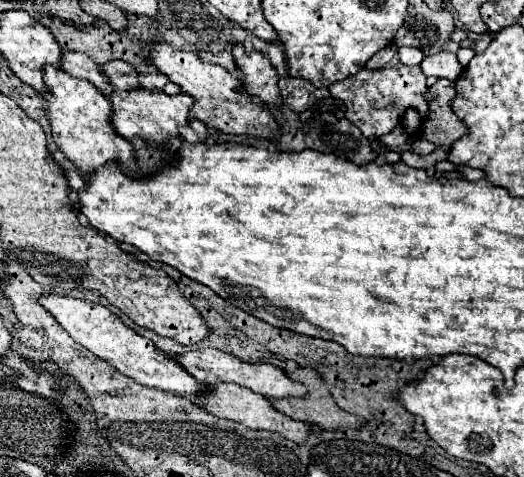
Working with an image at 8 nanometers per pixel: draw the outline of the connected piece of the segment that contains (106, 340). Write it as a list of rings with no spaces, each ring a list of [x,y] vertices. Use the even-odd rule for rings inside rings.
[[[43,293],[39,297],[39,305],[45,307],[55,317],[55,321],[71,335],[75,343],[83,345],[85,349],[101,357],[103,361],[111,363],[117,371],[135,379],[137,383],[161,389],[165,393],[175,393],[187,399],[193,399],[193,395],[199,395],[205,389],[205,385],[193,379],[183,367],[177,367],[177,363],[173,363],[165,353],[157,351],[157,347],[149,339],[125,327],[123,321],[117,315],[113,315],[107,307],[97,305],[97,303],[87,303],[81,299],[73,299],[73,297],[65,297],[65,295],[57,295],[57,293]]]

